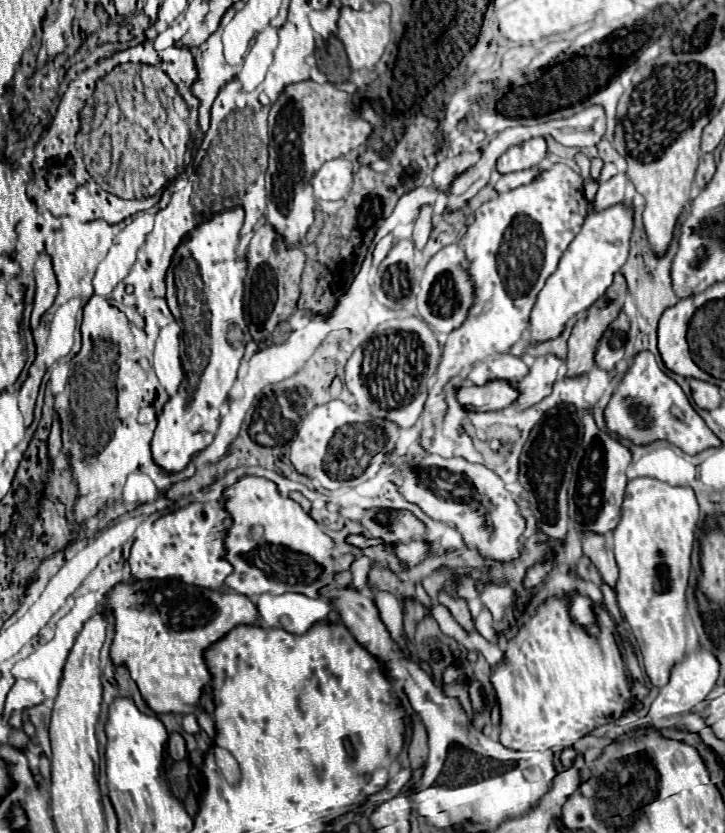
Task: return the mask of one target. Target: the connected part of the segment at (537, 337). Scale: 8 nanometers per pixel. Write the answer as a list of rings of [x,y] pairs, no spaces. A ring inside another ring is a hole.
[[[611,206],[601,212],[593,212],[585,218],[581,232],[573,238],[569,248],[563,252],[557,270],[549,276],[545,288],[537,296],[537,304],[531,312],[531,342],[547,342],[565,330],[569,318],[587,310],[613,282],[613,274],[625,264],[629,254],[629,238],[633,228],[631,208]]]

